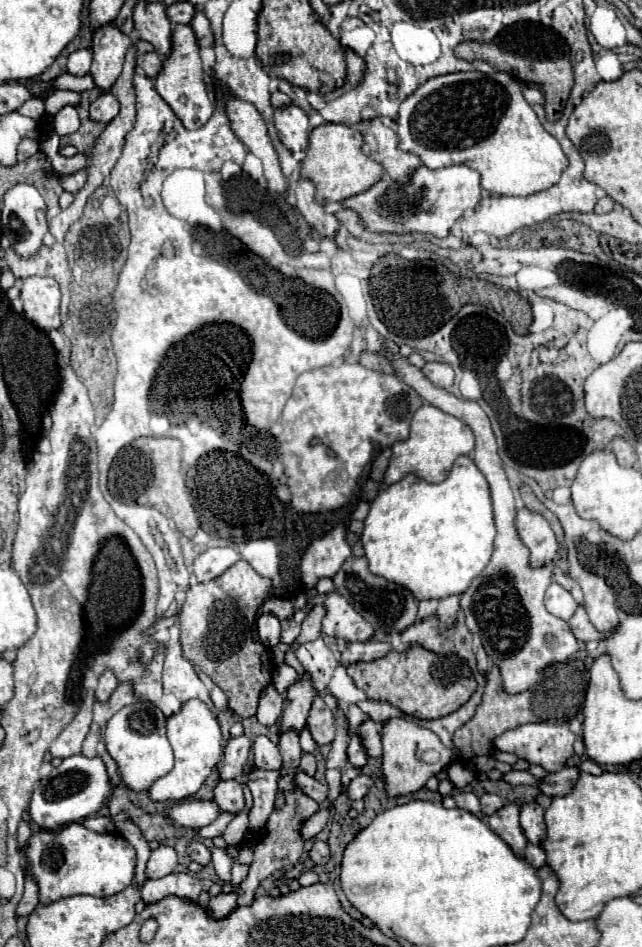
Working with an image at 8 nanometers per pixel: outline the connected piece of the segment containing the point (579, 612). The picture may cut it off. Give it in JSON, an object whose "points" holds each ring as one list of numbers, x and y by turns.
{"points":[[580,605,578,609,576,609,576,613,574,613,574,617,568,621,568,625,570,625,570,629,572,629,572,633,580,639,580,641,592,641,592,639,596,639,596,641,604,641,610,633,602,633,602,631,596,631,594,627,592,627,592,623,588,621,588,615,586,615,586,611,584,611,584,607]]}

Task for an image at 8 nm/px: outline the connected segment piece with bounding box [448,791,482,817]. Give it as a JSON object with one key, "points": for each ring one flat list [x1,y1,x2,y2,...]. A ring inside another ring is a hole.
{"points":[[462,791,462,793,450,795,448,799,450,799,450,801,448,801,450,807,462,807,462,809,466,809,466,811,470,811,470,813,482,817,482,813,480,813,480,801,478,801,478,797,476,797,474,793]]}

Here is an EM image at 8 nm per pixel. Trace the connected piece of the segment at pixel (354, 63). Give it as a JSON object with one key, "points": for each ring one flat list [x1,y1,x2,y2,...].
{"points":[[348,51,346,61,348,61,348,75,342,91,352,91,352,87,356,87,356,83,360,83,360,79,364,77,364,57,356,55,354,51]]}

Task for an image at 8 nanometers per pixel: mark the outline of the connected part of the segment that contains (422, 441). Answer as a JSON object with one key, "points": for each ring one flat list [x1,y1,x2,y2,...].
{"points":[[422,405,410,423,410,437,406,441,396,441,392,445,392,461,388,463,384,483,392,485,408,473,420,475,424,481,440,483,450,471,452,463,460,455,468,455,474,449,474,435,468,425,464,425,454,415,448,415,432,405]]}

